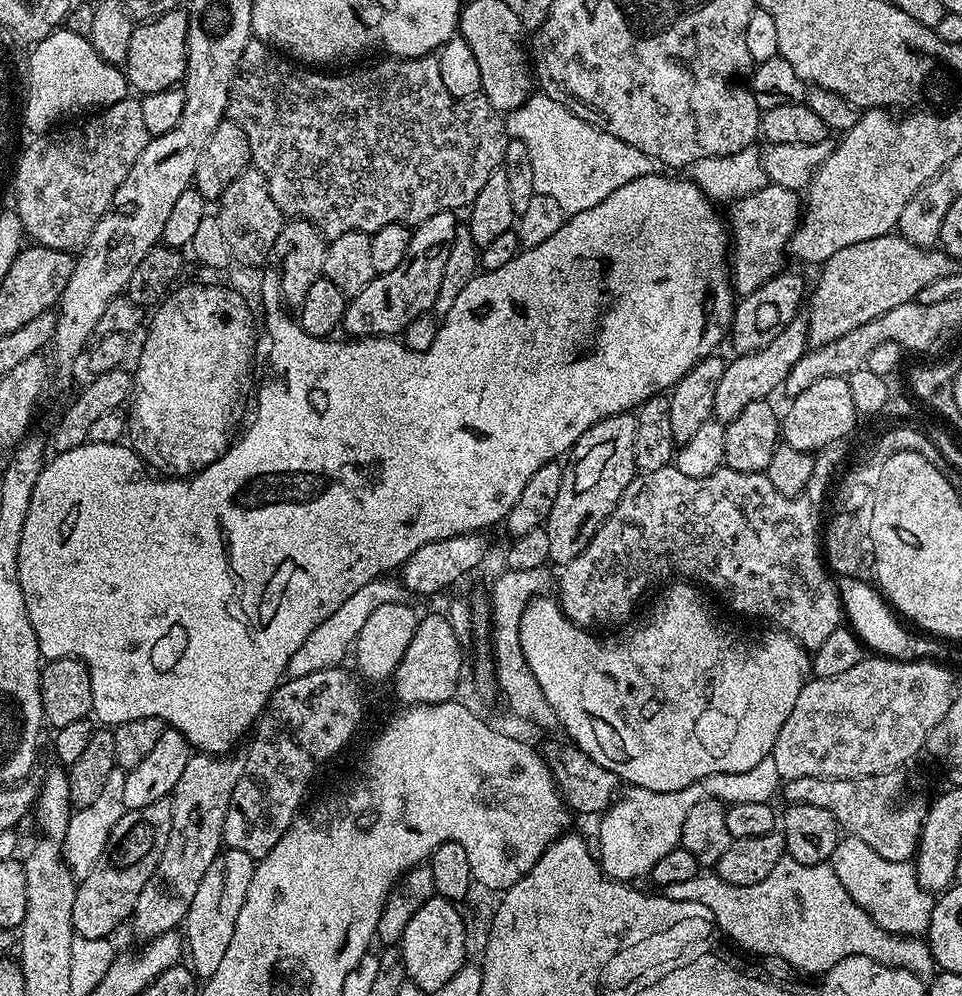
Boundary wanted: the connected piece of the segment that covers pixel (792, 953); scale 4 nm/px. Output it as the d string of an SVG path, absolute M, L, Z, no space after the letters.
M785 854L778 866L774 866L774 870L770 870L770 874L762 878L762 882L754 882L754 886L730 886L730 882L726 882L721 876L701 874L690 878L690 882L674 882L666 889L666 895L672 900L682 902L702 902L702 906L706 906L706 910L714 914L721 933L733 945L741 944L746 951L757 952L760 956L777 956L800 972L823 974L829 972L838 962L842 962L842 958L851 956L874 958L876 962L882 962L891 968L910 970L921 978L931 977L936 968L936 959L932 957L932 951L923 939L892 935L880 928L870 914L860 908L847 893L846 887L842 886L828 862L803 864Z

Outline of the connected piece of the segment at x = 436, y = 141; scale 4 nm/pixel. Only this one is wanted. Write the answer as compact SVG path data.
M253 38L248 41L240 59L240 71L232 81L226 113L227 119L242 126L250 146L251 163L266 178L266 186L270 186L270 198L274 198L285 217L310 221L320 231L321 236L331 238L347 232L371 234L382 226L391 224L415 226L426 222L426 218L439 212L467 209L478 190L486 186L490 174L497 172L503 165L506 143L505 117L492 108L482 94L467 96L464 100L457 100L455 96L451 96L446 86L442 86L442 76L438 74L438 55L384 58L381 64L376 64L373 68L360 68L357 72L346 73L345 76L327 76L324 72L327 71L297 66L283 55L277 54L267 44Z

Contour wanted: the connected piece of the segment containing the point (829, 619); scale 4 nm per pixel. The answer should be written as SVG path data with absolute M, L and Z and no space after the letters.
M675 466L653 472L640 472L632 479L630 486L626 486L618 506L614 506L614 510L606 518L606 522L602 522L602 526L596 531L594 538L590 538L586 550L582 550L582 554L578 554L578 558L574 558L559 569L560 596L558 595L558 603L560 608L566 614L566 618L570 618L580 628L616 630L627 625L633 619L631 616L632 611L636 608L636 603L647 594L651 584L659 582L660 576L689 576L690 579L697 580L697 582L692 581L697 585L705 584L706 587L713 588L713 590L708 590L715 593L721 601L724 599L734 611L741 612L744 616L761 616L764 620L773 620L776 623L773 625L779 631L787 632L789 636L793 636L802 647L814 650L818 646L822 646L822 642L826 642L827 636L834 634L836 628L841 627L845 615L844 608L840 605L840 590L837 581L834 579L833 573L826 567L826 560L822 555L820 512L816 509L815 502L807 500L807 498L808 496L804 494L787 497L786 494L780 493L778 486L774 486L774 483L763 472L739 472L727 466L714 470L714 474L710 474L706 478L690 478L689 475L682 474L682 470L678 470Z

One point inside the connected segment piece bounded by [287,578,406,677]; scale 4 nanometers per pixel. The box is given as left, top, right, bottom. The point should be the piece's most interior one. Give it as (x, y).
(328, 643)

